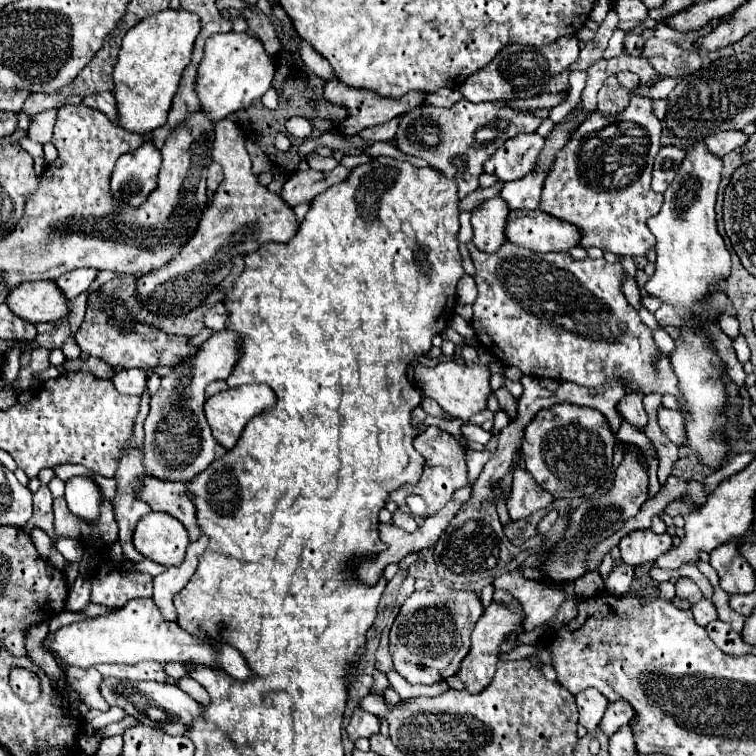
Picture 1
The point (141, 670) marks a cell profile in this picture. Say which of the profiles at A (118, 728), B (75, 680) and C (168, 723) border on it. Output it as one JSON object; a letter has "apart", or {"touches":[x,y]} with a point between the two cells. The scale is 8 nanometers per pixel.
{"A":"apart","B":{"touches":[98,671]},"C":{"touches":[134,680]}}

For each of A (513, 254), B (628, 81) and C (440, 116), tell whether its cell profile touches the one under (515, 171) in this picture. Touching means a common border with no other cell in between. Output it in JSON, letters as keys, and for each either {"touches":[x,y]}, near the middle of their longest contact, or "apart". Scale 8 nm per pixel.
{"A":"apart","B":"apart","C":{"touches":[503,143]}}

